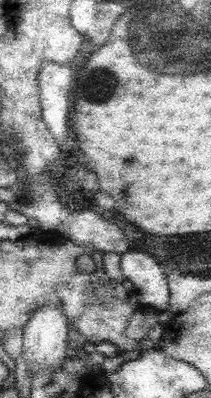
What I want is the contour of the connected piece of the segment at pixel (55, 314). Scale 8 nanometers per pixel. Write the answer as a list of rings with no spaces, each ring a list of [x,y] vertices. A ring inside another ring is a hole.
[[[40,307],[23,326],[21,354],[30,378],[36,373],[62,369],[68,344],[68,321],[60,309]]]

